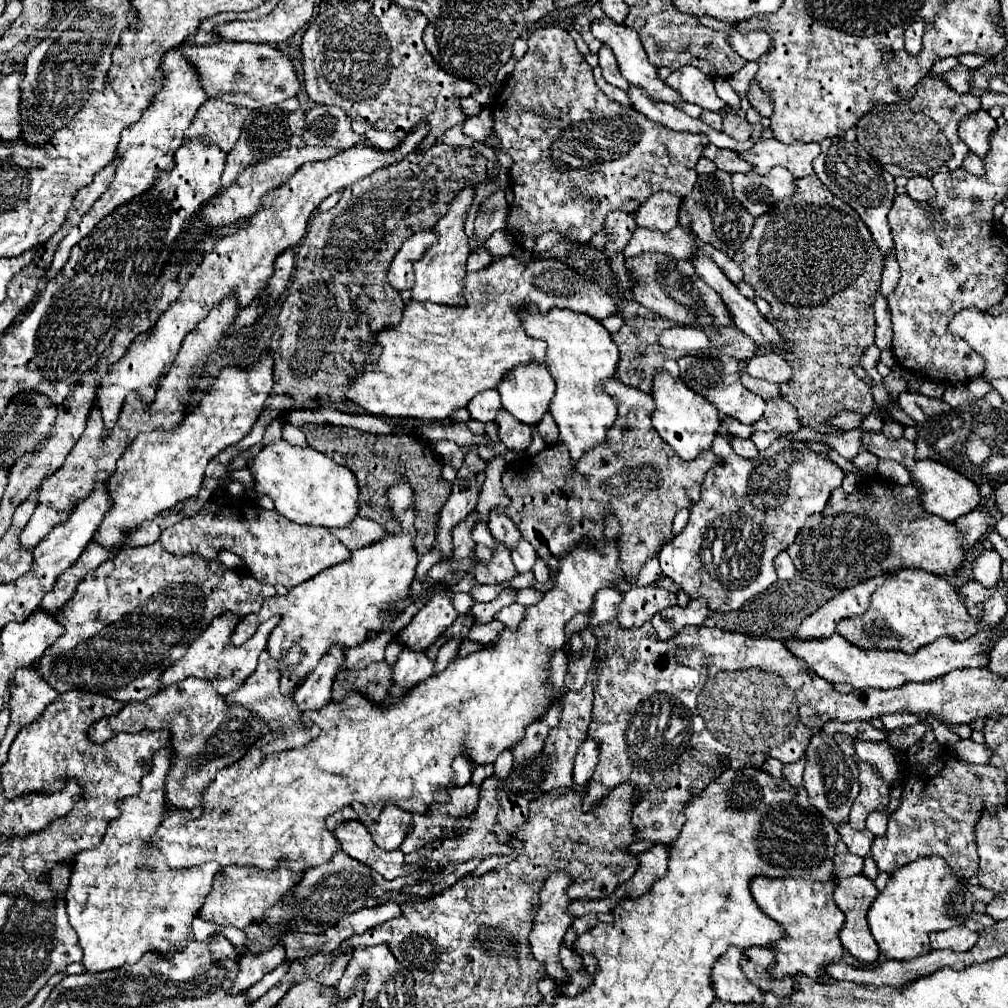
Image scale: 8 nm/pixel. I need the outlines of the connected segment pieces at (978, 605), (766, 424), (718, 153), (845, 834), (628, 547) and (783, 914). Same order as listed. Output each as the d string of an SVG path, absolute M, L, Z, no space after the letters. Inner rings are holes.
M970 580L966 582L962 588L960 588L960 594L966 598L966 608L972 616L980 618L982 616L982 608L984 608L984 600L988 600L1000 586L996 584L994 588L986 588L982 586L980 582L976 580Z
M776 398L776 400L766 402L766 412L754 424L754 428L756 430L780 430L784 434L794 434L800 428L800 424L798 424L796 410L784 398Z
M708 144L704 148L704 156L710 158L720 170L726 170L726 172L750 172L754 170L752 164L748 164L744 158L736 156L736 150L722 150L722 148L716 148L714 144Z
M848 822L840 824L838 832L840 832L842 842L848 846L848 850L852 854L862 856L862 858L870 854L870 846L872 846L872 840L874 840L872 832L868 832L868 830L854 830Z
M606 380L604 388L618 402L618 418L608 430L608 444L604 444L604 448L592 448L592 452L588 452L588 456L584 456L576 468L572 468L568 450L560 442L546 446L536 456L520 460L518 466L516 462L510 462L502 474L504 494L510 498L510 504L504 506L502 512L516 524L516 528L522 532L522 538L534 546L546 564L552 564L552 558L556 564L556 556L560 556L560 552L568 552L568 548L572 548L580 536L592 536L592 540L600 540L600 516L604 514L604 508L612 508L612 512L620 516L622 524L620 568L624 568L626 582L636 584L644 564L652 556L658 556L664 544L670 542L672 520L676 512L682 508L692 508L700 500L702 482L706 478L706 472L716 464L716 456L712 456L708 450L696 456L696 460L684 464L684 460L680 460L676 452L672 452L672 448L668 448L668 444L664 444L664 440L660 440L660 434L652 428L650 416L654 412L654 400L650 394L628 388L620 380Z
M756 876L750 884L756 904L772 920L778 920L786 928L786 936L772 944L776 952L776 966L772 974L776 978L794 978L796 974L806 974L816 982L824 982L826 966L842 960L844 948L840 942L840 930L844 926L844 914L834 904L832 892L836 882L832 880L808 880L808 878L766 878Z

